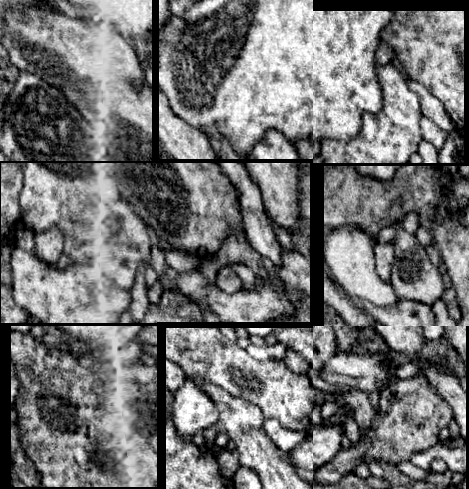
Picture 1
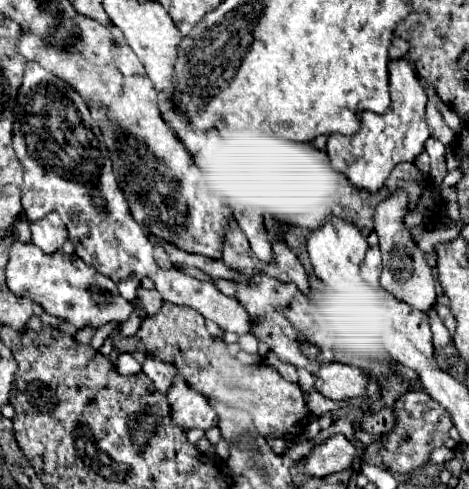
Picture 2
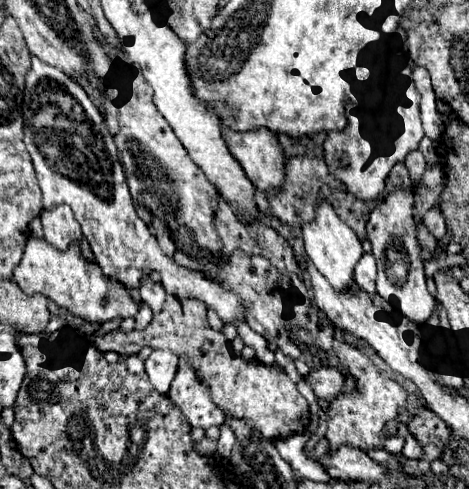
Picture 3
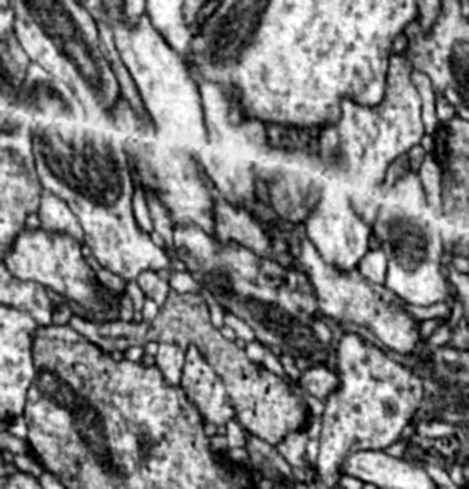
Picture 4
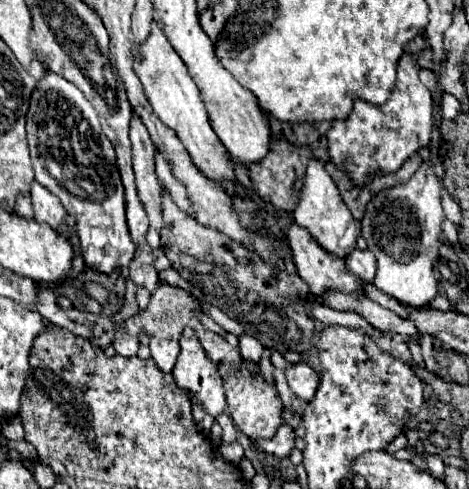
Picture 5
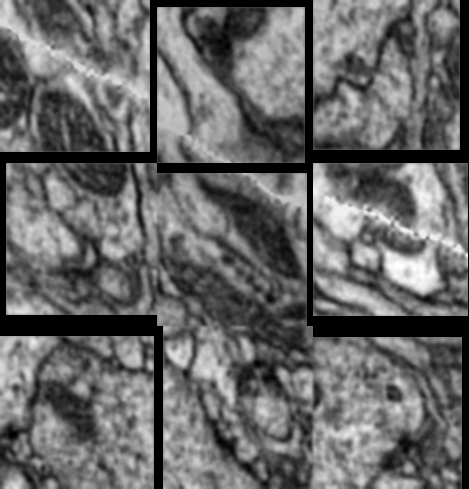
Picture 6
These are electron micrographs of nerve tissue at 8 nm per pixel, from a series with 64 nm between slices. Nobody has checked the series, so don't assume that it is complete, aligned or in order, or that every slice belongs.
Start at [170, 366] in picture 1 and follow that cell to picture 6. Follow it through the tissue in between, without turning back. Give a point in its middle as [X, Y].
[180, 352]

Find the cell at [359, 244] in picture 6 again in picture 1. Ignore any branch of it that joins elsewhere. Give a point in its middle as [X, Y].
[385, 259]

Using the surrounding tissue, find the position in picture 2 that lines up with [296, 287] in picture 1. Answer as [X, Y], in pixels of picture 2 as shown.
[300, 299]

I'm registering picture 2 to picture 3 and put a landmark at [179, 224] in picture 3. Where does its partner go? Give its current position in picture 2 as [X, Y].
[178, 232]

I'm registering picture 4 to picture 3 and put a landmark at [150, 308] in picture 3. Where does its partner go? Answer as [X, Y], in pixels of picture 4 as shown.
[152, 309]

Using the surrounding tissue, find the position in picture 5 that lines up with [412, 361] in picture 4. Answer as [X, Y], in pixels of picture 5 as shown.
[404, 359]

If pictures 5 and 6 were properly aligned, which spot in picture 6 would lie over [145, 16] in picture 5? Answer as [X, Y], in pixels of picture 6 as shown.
[131, 1]

